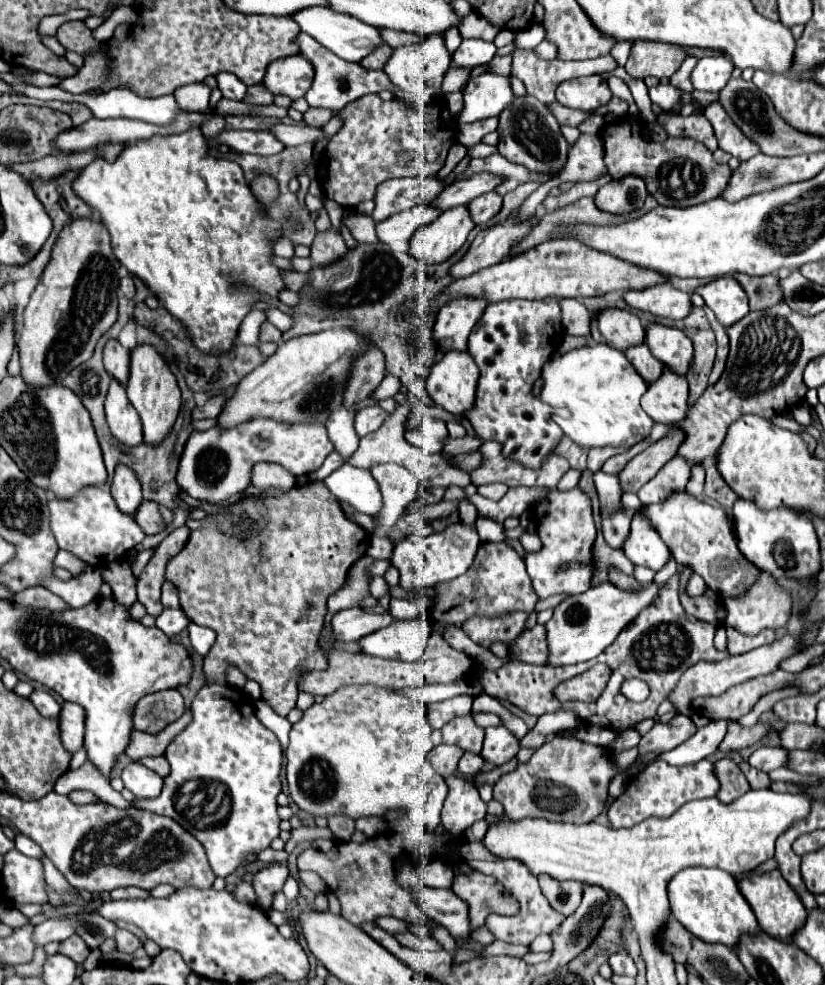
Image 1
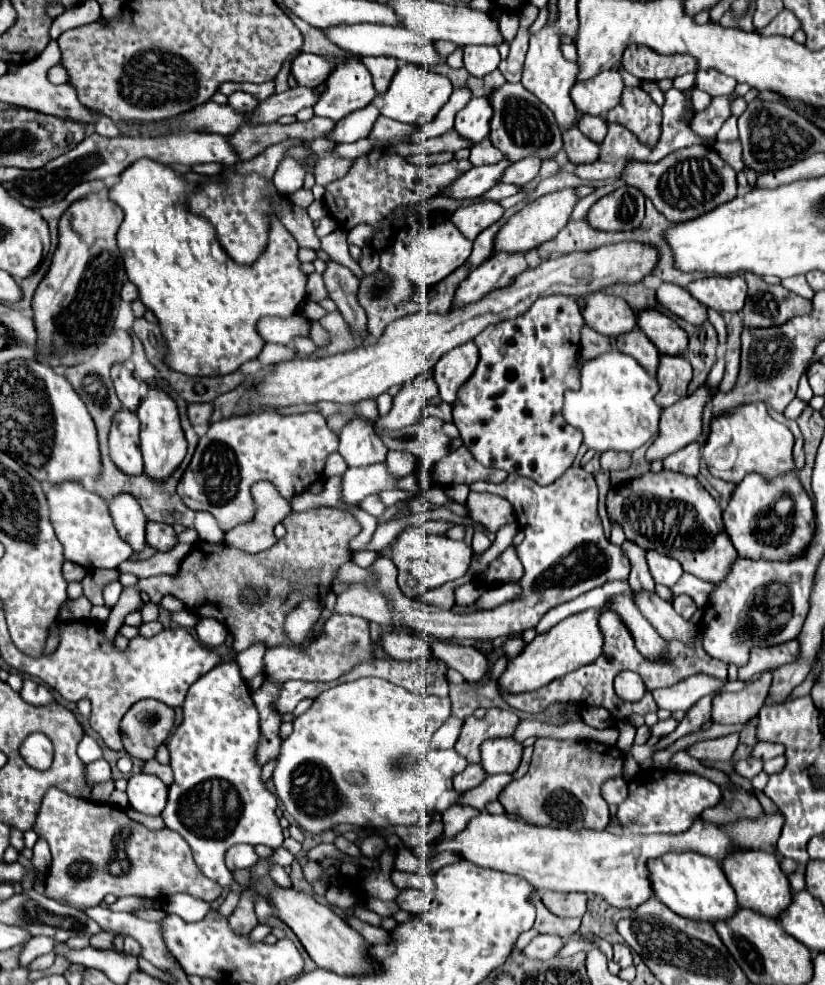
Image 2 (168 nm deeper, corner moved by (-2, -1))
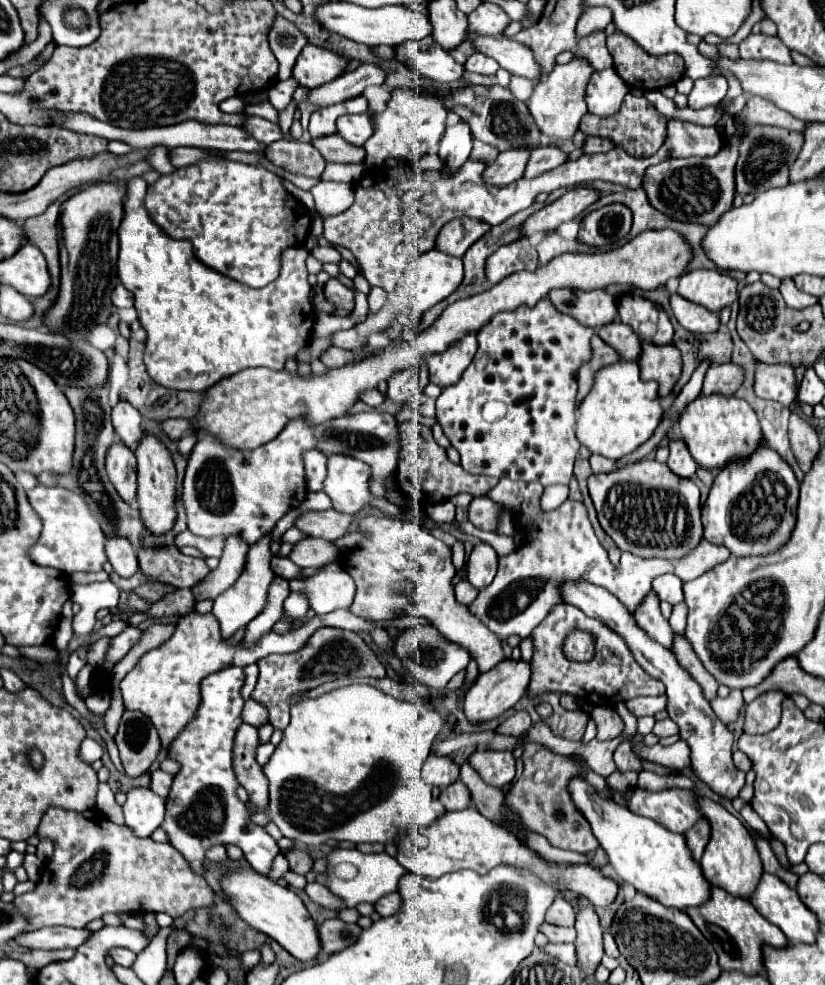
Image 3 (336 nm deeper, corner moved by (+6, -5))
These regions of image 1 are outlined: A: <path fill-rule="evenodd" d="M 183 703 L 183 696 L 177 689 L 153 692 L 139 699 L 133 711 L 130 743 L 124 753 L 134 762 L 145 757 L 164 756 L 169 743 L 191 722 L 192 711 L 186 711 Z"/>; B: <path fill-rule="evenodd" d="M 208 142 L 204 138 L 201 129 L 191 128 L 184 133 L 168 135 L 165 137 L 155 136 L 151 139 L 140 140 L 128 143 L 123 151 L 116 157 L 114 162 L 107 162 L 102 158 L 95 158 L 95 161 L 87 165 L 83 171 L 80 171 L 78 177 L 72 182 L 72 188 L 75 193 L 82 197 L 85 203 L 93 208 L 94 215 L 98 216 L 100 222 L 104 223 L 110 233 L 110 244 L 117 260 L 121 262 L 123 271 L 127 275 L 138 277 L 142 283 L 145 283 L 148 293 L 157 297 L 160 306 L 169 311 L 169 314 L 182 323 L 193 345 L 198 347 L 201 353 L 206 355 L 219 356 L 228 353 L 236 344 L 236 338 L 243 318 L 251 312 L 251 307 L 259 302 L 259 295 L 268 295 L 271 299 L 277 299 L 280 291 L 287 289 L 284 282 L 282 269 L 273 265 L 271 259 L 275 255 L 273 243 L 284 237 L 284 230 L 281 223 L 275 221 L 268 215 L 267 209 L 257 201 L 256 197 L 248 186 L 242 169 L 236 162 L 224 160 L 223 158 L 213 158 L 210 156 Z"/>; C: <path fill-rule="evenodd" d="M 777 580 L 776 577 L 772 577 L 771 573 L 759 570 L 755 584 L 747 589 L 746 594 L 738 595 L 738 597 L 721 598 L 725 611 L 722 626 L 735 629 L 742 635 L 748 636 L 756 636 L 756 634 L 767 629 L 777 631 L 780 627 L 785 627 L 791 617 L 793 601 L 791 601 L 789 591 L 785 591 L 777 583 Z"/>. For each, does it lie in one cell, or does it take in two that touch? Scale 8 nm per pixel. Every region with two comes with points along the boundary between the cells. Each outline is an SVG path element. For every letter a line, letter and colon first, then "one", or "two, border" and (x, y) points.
A: two, border (185, 709), (175, 720), (156, 733), (133, 729)
B: one
C: one

